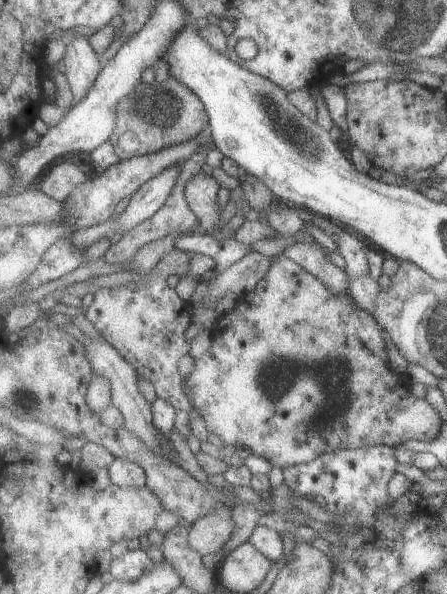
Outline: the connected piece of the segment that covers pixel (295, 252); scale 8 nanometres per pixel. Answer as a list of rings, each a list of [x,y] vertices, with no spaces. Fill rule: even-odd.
[[[308,239],[304,243],[290,244],[285,253],[291,260],[295,260],[297,264],[301,264],[305,270],[309,270],[311,274],[315,274],[323,284],[337,296],[347,296],[353,298],[347,292],[349,274],[346,269],[341,269],[333,260],[329,252],[323,252],[325,248],[312,239]]]

